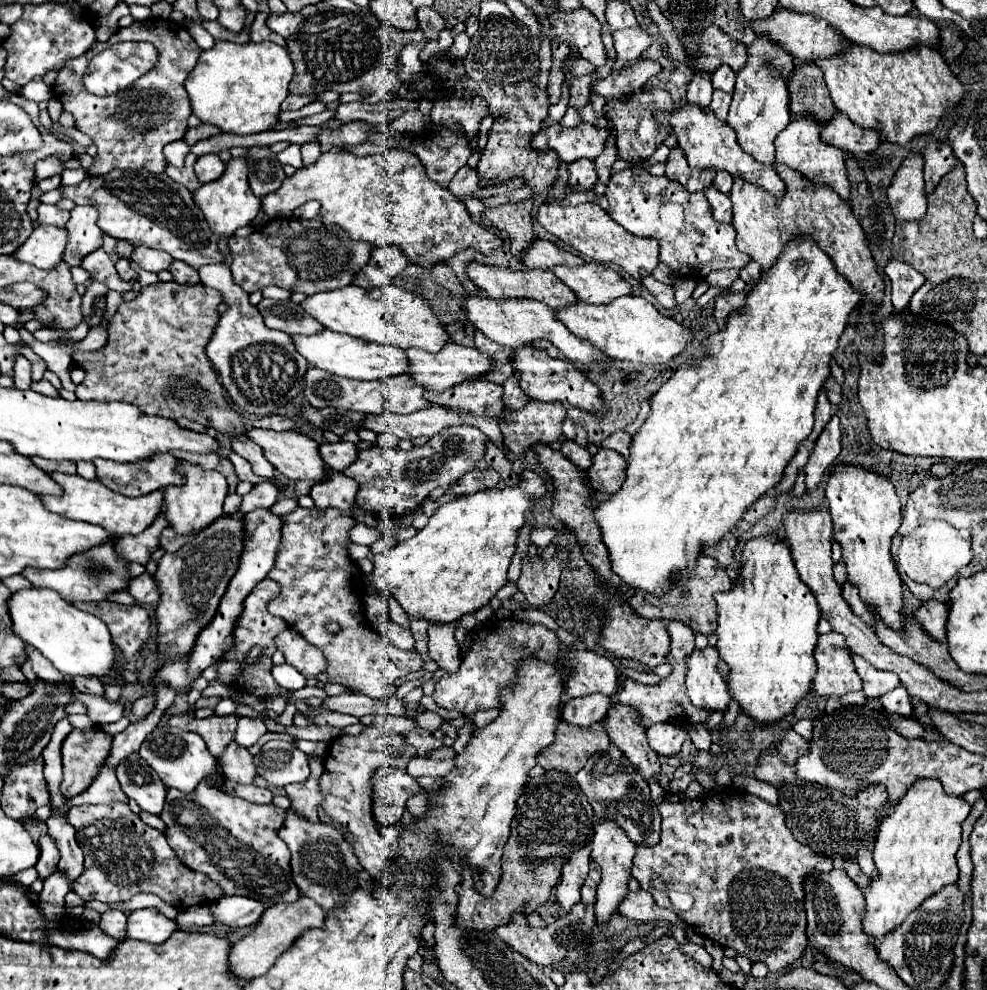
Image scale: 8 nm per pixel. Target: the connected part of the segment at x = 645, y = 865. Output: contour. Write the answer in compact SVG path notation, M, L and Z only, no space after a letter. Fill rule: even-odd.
M715 790L715 792L707 794L707 796L695 798L693 804L687 802L687 798L685 798L683 794L681 794L681 796L679 796L679 794L667 794L667 796L665 796L665 802L659 804L659 812L661 812L661 820L663 820L663 824L661 824L661 842L659 842L657 846L653 846L653 848L637 846L637 854L635 854L635 860L633 860L633 872L631 872L631 874L633 874L633 878L641 884L641 888L647 890L647 892L651 892L653 898L655 898L655 902L657 902L661 908L673 908L673 904L671 904L667 892L651 888L649 882L651 882L651 876L653 876L653 874L659 874L659 876L667 882L667 888L669 888L669 890L679 890L679 892L691 894L693 900L695 900L693 906L691 906L691 910L687 910L687 912L677 912L677 914L681 914L681 916L687 920L687 924L689 924L691 928L695 928L695 932L699 932L701 936L711 938L713 942L721 944L723 948L735 948L739 954L745 954L751 962L763 962L769 972L779 972L779 970L791 966L795 960L799 960L799 956L801 956L803 950L807 948L807 934L805 934L807 920L805 920L805 908L803 908L803 904L805 904L803 880L807 880L807 876L813 874L813 872L817 872L817 870L819 870L819 872L831 872L831 870L833 870L833 860L827 858L827 856L815 854L811 848L807 848L805 844L797 842L797 840L793 838L791 830L785 826L785 816L783 816L781 808L777 808L777 806L773 806L773 804L769 804L769 802L765 802L765 800L761 800L759 796L747 794L747 792L731 790L731 794L729 794L727 790Z

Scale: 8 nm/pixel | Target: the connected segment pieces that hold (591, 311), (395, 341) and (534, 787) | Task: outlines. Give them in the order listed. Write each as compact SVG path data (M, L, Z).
M637 294L621 296L619 300L605 306L577 302L557 310L557 318L575 336L589 340L595 348L603 350L609 358L631 360L631 362L641 362L649 366L667 364L671 358L681 354L687 348L687 344L693 340L693 334L687 328L663 316L649 300Z
M393 284L373 288L373 296L371 296L371 290L363 290L359 286L345 286L331 292L319 292L309 296L301 306L325 328L355 336L367 342L391 344L403 350L423 348L427 352L439 352L443 344L449 340L447 330L441 326L431 306L427 304L427 300L423 300L421 296L409 290L397 288Z
M549 770L539 778L529 778L517 802L517 814L511 822L511 836L503 852L503 876L495 894L491 898L479 894L474 887L471 869L462 862L461 892L455 924L459 928L483 932L509 924L517 912L523 916L535 912L547 902L561 876L563 864L571 858L571 852L591 844L593 824L593 810L573 776Z

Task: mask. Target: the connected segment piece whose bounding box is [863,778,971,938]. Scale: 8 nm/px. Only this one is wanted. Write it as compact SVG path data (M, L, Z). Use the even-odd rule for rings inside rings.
M935 778L915 782L891 808L889 816L879 824L873 850L873 860L881 876L863 890L867 902L863 926L867 934L881 938L885 932L897 928L931 894L939 892L945 884L957 882L959 868L955 856L961 844L961 824L969 812L971 804L963 796L945 794Z

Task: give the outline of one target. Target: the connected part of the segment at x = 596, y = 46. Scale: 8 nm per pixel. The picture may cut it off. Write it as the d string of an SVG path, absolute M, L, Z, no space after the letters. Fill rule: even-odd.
M585 8L573 12L549 12L551 30L549 40L561 40L565 44L577 44L581 56L595 68L605 66L607 50L601 42L599 20Z

